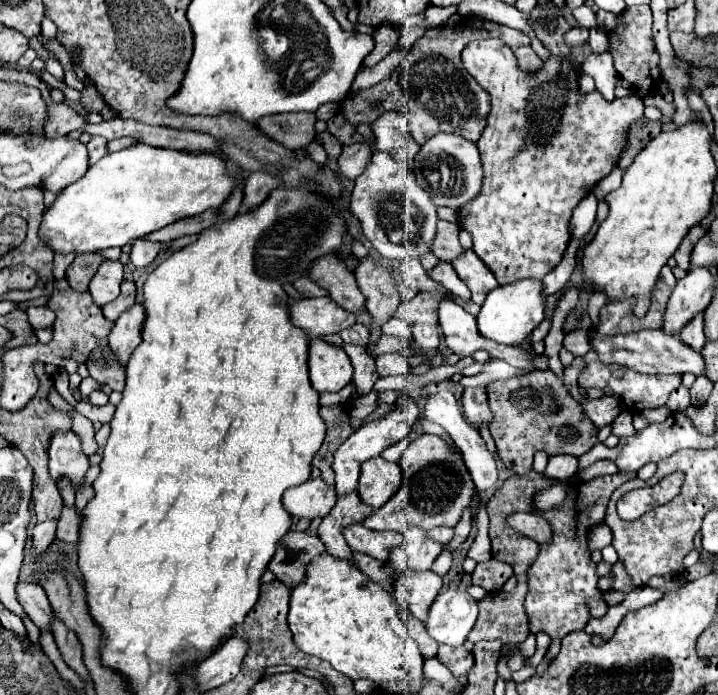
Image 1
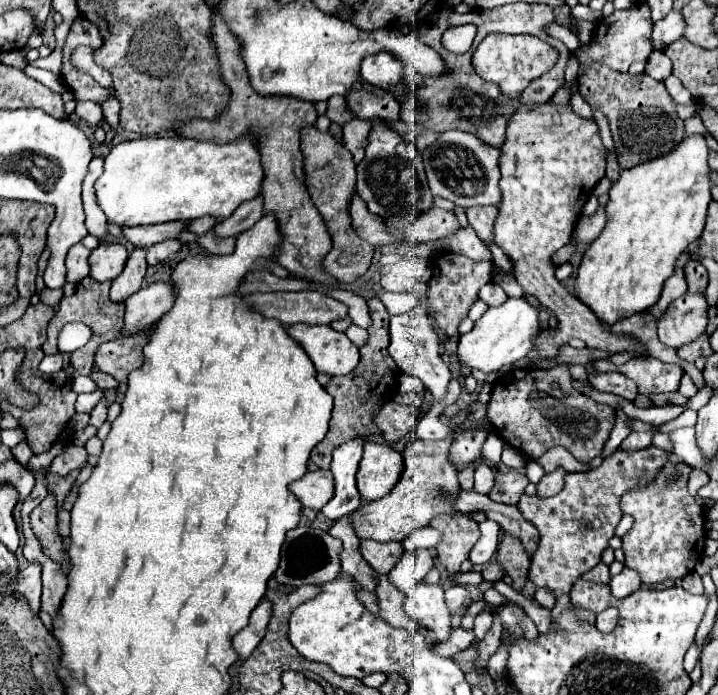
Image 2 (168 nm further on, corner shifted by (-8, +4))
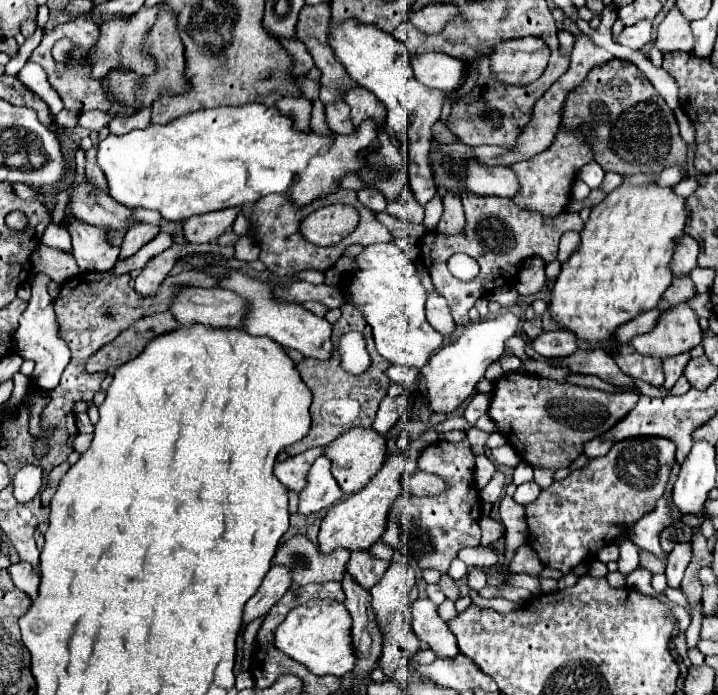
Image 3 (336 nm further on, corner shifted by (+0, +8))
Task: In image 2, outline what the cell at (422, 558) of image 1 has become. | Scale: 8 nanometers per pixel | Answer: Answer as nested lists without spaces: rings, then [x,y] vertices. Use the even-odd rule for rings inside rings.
[[[418,549],[414,553],[404,553],[398,565],[388,573],[388,581],[402,591],[404,595],[410,595],[408,591],[420,585],[420,581],[426,577],[426,573],[434,567],[434,557],[428,549]]]

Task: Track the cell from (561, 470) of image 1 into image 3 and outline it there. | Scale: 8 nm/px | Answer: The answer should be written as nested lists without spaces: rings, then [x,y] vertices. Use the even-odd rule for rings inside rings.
[[[528,481],[528,483],[522,483],[518,485],[516,493],[514,493],[514,501],[524,505],[524,503],[532,503],[536,497],[540,495],[540,487],[536,481]]]

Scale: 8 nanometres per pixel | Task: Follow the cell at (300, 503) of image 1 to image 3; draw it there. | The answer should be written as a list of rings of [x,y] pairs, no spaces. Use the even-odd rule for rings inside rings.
[[[316,447],[296,455],[296,457],[288,457],[286,461],[282,463],[276,463],[274,467],[274,473],[278,475],[278,481],[290,489],[290,491],[296,491],[300,493],[304,487],[306,487],[306,477],[308,477],[308,471],[312,467],[312,463],[318,459],[324,453],[323,447]]]

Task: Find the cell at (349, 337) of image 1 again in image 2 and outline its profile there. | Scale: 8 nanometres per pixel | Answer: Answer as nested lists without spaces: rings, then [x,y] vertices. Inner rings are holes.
[[[338,287],[328,289],[326,295],[328,295],[328,297],[334,297],[334,299],[338,299],[338,301],[342,301],[342,303],[348,305],[348,309],[350,309],[348,315],[352,317],[352,323],[356,323],[356,325],[360,325],[360,327],[364,327],[364,329],[370,325],[368,307],[366,307],[364,297],[352,293],[352,291],[346,291],[346,289],[338,289]]]

